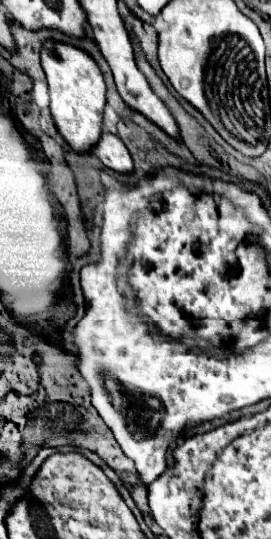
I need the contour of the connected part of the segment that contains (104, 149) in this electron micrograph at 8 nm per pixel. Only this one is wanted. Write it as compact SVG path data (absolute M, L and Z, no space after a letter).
M102 132L100 140L96 142L96 146L90 148L92 154L96 154L100 158L100 162L112 170L118 172L132 172L132 158L128 154L128 148L124 146L124 142L110 132Z

